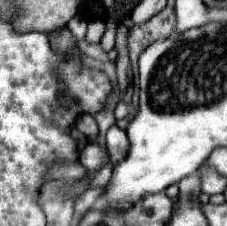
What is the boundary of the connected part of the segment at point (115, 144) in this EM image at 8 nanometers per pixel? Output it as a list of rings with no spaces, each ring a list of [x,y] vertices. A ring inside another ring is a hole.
[[[113,125],[107,131],[107,149],[109,149],[109,155],[111,155],[111,163],[121,161],[127,153],[127,147],[129,147],[129,141],[127,141],[125,131],[119,129],[117,125]]]

